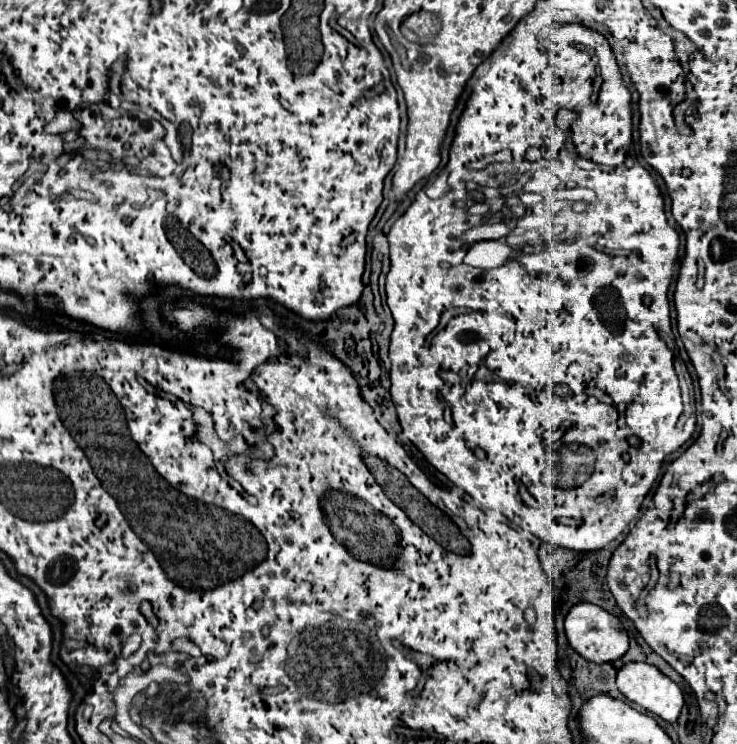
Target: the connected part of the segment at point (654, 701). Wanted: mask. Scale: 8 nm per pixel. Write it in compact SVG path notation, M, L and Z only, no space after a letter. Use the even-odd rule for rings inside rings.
M629 662L629 664L625 664L619 670L619 674L617 674L617 688L619 688L619 692L629 702L637 704L645 712L651 712L655 716L661 716L669 724L675 724L677 722L677 718L681 714L681 708L685 704L681 688L673 680L669 680L663 672L659 672L655 666L651 666L647 662Z

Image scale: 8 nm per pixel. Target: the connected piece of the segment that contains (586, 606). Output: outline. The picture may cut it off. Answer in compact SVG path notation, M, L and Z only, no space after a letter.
M581 602L569 610L565 618L565 634L567 634L571 648L577 654L581 654L585 660L595 662L595 664L615 662L629 650L629 636L623 630L621 620L589 602Z

